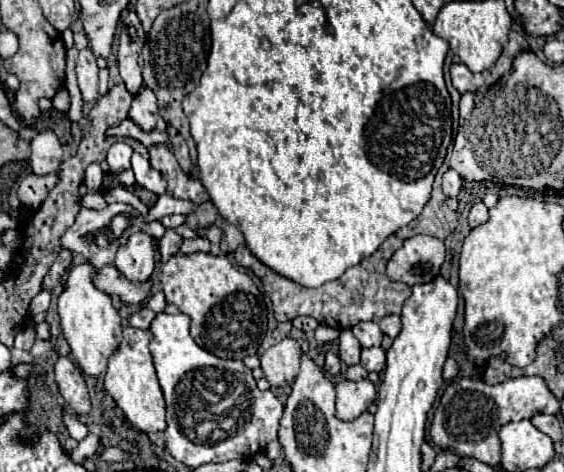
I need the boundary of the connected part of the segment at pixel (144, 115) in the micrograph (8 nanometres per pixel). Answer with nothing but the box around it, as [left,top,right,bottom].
[128,88,158,132]

